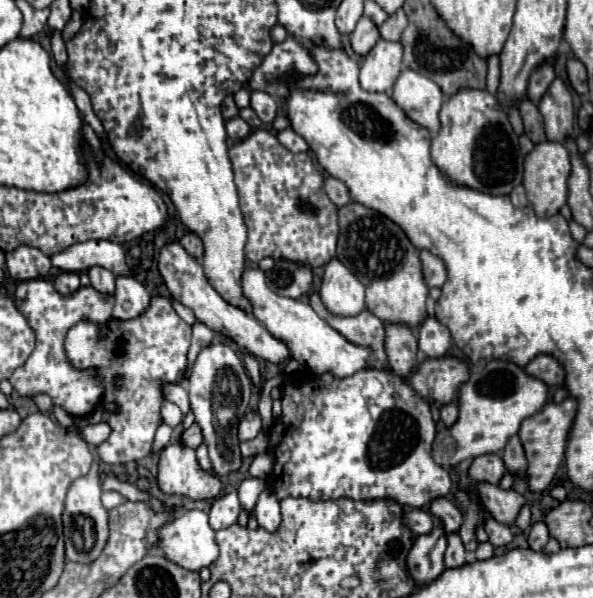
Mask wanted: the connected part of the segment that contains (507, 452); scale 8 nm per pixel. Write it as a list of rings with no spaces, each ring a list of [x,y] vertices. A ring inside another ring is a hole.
[[[514,434],[508,440],[502,458],[504,458],[504,464],[506,464],[506,468],[510,472],[514,472],[518,476],[524,476],[524,472],[526,472],[526,458],[524,458],[524,450],[522,450],[522,442],[520,442],[518,434]]]

